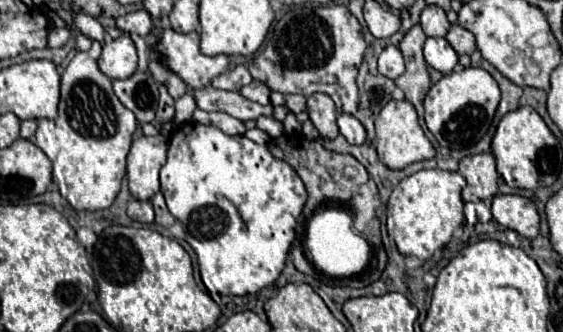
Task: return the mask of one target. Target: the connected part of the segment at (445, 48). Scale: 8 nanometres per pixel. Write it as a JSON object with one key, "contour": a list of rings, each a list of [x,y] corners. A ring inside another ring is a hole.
{"contour":[[[444,37],[426,39],[424,59],[432,69],[440,71],[442,75],[448,75],[458,65],[458,53],[452,49],[452,45]]]}

